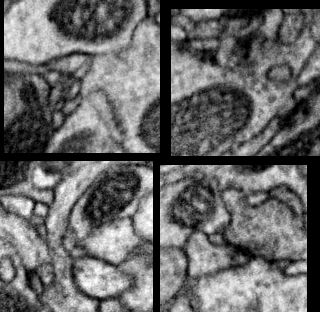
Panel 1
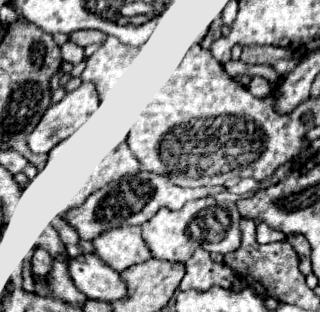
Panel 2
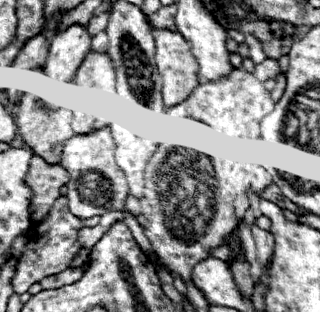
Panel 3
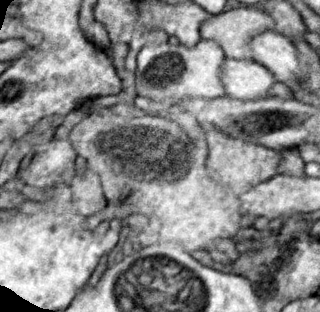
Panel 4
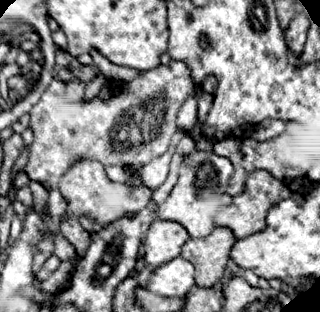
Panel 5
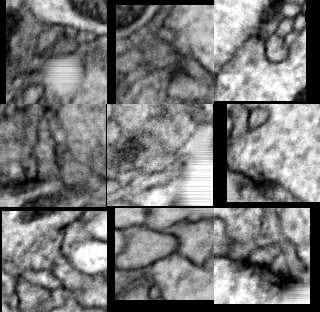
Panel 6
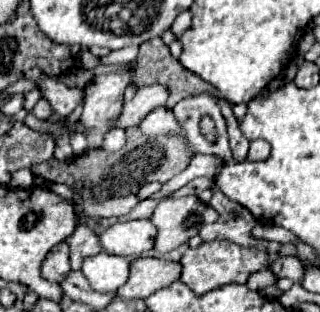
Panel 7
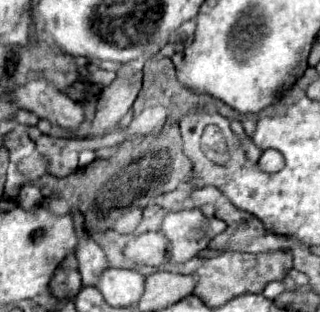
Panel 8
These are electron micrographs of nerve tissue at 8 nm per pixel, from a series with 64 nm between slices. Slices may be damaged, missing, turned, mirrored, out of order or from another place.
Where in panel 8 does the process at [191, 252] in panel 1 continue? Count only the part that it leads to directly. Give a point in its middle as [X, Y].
[231, 275]

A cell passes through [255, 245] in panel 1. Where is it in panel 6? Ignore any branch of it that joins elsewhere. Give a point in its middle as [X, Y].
[244, 219]

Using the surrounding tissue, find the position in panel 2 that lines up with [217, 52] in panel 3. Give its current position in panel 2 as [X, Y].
[65, 108]

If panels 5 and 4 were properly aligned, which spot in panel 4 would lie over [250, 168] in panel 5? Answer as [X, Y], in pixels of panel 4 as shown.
[137, 34]

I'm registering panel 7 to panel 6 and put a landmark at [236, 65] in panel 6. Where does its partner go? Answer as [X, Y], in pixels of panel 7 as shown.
[266, 93]

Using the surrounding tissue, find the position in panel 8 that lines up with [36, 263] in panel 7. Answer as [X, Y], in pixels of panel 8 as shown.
[44, 279]

